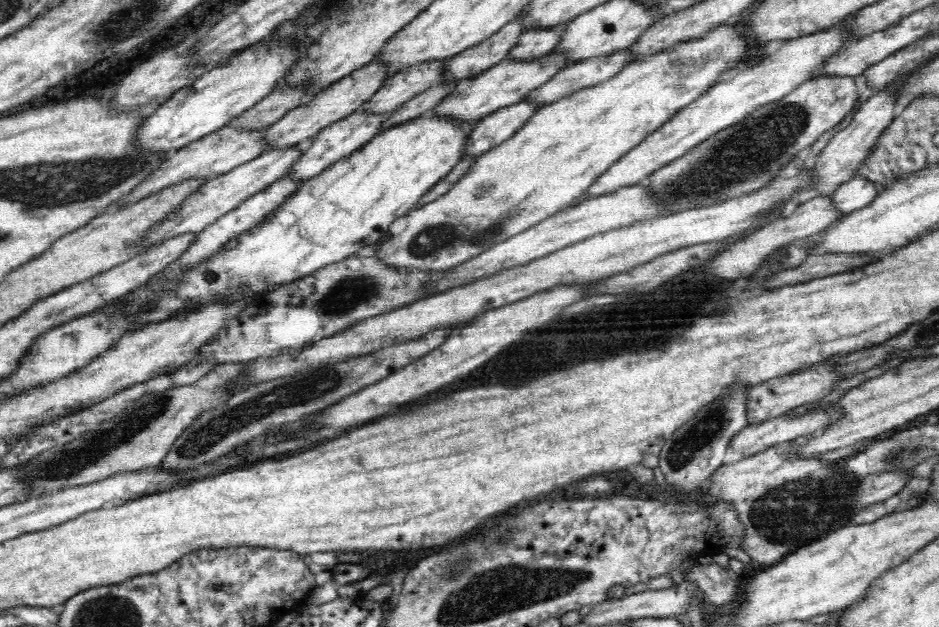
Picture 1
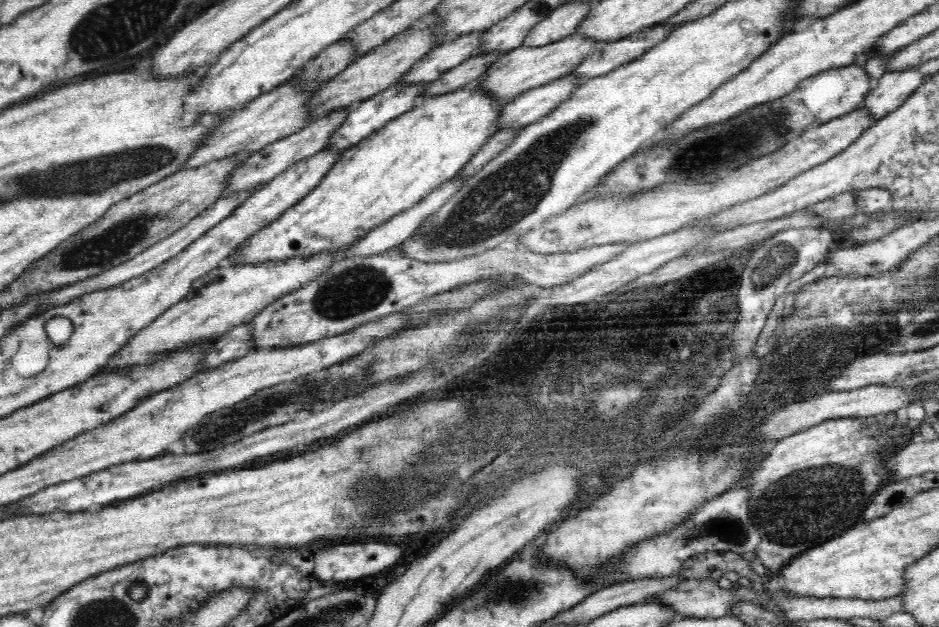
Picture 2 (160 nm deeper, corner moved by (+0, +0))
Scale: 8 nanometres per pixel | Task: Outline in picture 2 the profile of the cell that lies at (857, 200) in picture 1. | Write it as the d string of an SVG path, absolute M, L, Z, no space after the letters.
M868 188L856 191L856 211L850 217L850 226L862 226L870 216L892 208L892 193L883 188Z

